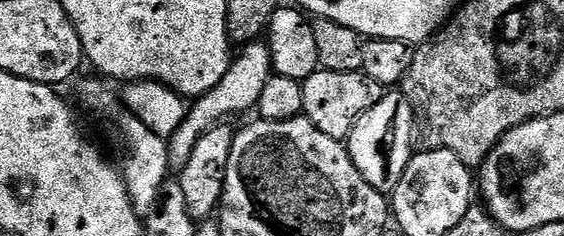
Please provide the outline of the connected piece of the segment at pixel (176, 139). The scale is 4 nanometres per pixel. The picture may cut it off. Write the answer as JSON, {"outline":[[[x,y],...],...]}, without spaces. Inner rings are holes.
{"outline":[[[263,41],[248,43],[240,51],[243,52],[240,55],[238,52],[232,58],[231,67],[225,73],[225,77],[221,77],[219,84],[190,104],[185,121],[181,121],[177,131],[167,140],[172,168],[183,168],[185,161],[189,161],[189,153],[193,153],[193,145],[197,145],[200,137],[211,127],[230,120],[232,118],[230,115],[239,115],[242,111],[249,110],[250,107],[251,110],[258,108],[261,92],[265,89],[265,81],[269,81],[273,74],[271,51]]]}

